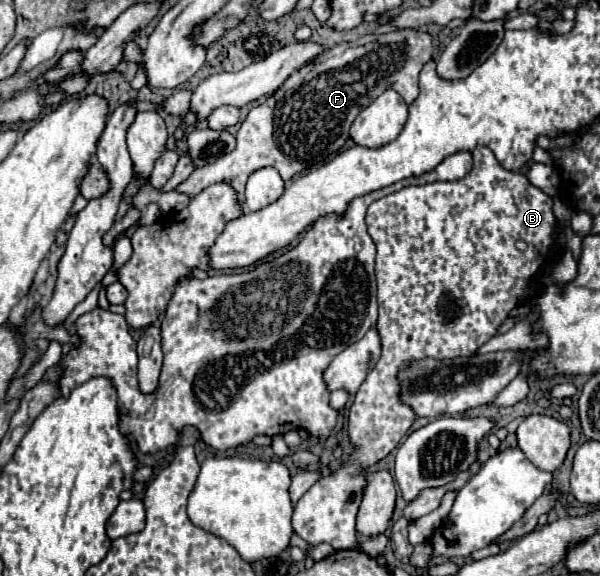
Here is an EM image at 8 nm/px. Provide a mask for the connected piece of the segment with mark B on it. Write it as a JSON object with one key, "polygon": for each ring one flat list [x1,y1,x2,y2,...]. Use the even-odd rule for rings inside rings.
{"polygon":[[477,147,473,151,473,167,459,181,405,187,389,197,373,201,367,211,367,229,377,245,377,331,383,353,375,369,359,387,349,409,347,435,353,445,351,455,339,467,333,467,327,475,323,475,297,501,293,513,293,529,299,537,313,545,329,543,337,551,359,547,355,519,367,487,365,475,369,473,369,467,377,465,399,445,401,437,417,419,413,407,401,401,401,381,397,375,407,369,411,361,421,361,427,357,473,357,481,345,497,335,499,325,507,321,515,307,533,307,539,291,535,277,547,261,555,259,557,251,557,219,553,215,553,199,531,185,525,175,501,167,493,151,487,147],[427,285,433,285,433,291,427,291]]}

